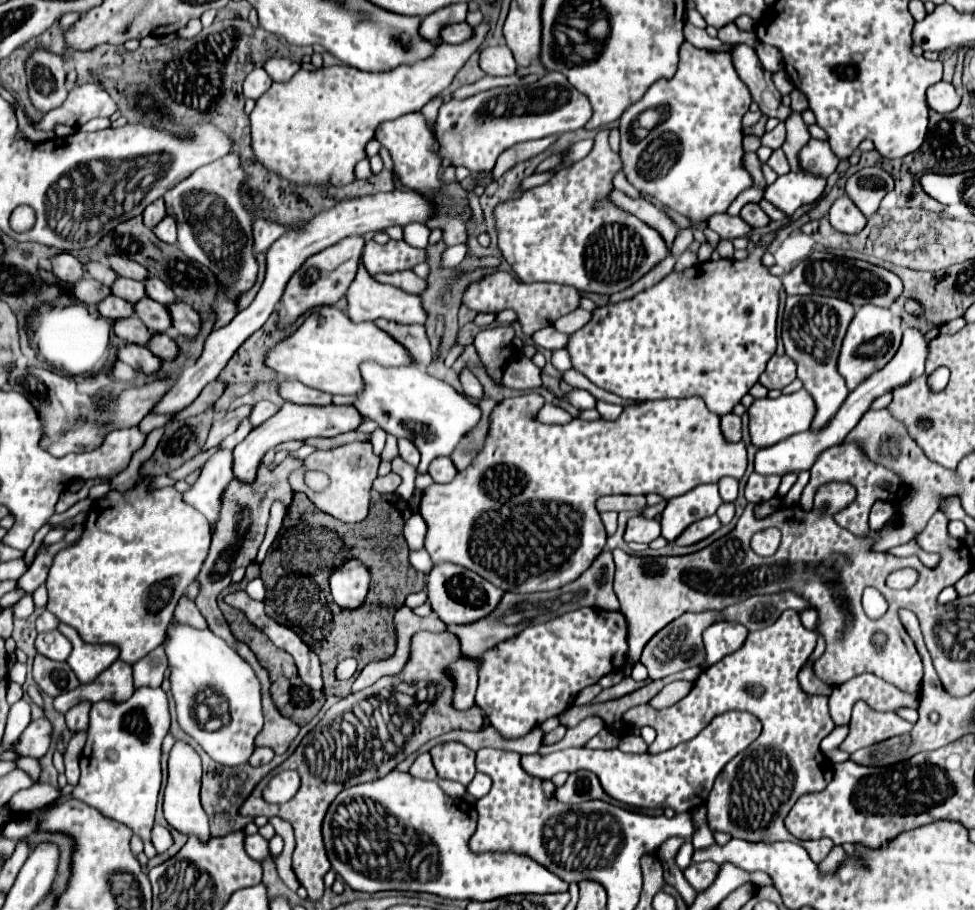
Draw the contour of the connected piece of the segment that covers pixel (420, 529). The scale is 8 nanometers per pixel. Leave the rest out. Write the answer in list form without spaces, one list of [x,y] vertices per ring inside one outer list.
[[[412,515],[404,525],[404,537],[406,537],[410,549],[424,549],[426,521],[420,515]]]

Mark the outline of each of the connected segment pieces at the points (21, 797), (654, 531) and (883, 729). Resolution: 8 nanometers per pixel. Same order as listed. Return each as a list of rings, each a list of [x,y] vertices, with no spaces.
[[[34,783],[30,789],[26,791],[18,791],[14,797],[12,797],[12,811],[16,815],[22,815],[22,813],[28,813],[28,811],[34,811],[34,809],[40,809],[48,803],[54,803],[56,797],[60,793],[52,787],[52,785],[46,785],[46,783]]]
[[[638,515],[638,517],[632,517],[628,521],[624,539],[628,543],[630,541],[636,541],[636,543],[652,543],[658,535],[660,535],[660,523],[658,523],[658,519],[644,519],[644,517]]]
[[[858,701],[852,709],[850,733],[842,741],[840,749],[846,753],[854,753],[884,739],[910,733],[910,729],[912,725],[898,715],[875,711],[864,701]]]

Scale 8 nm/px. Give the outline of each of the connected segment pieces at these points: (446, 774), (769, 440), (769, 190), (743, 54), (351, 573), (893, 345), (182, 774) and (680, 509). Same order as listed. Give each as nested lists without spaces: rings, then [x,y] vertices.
[[[448,741],[448,743],[438,743],[436,747],[430,749],[434,767],[438,771],[440,779],[452,779],[462,785],[468,785],[474,775],[474,757],[476,753],[472,749],[466,749],[466,745]]]
[[[800,389],[792,395],[780,395],[778,399],[756,399],[750,409],[748,409],[748,417],[750,417],[750,437],[752,443],[756,447],[770,447],[798,431],[806,431],[812,423],[814,417],[814,401],[810,397],[810,393],[806,393],[806,389]]]
[[[786,173],[766,187],[764,197],[788,217],[800,207],[818,199],[825,189],[825,178],[808,173]]]
[[[732,45],[730,55],[738,77],[746,81],[752,99],[760,105],[760,111],[768,117],[784,121],[790,115],[790,107],[782,107],[782,95],[772,83],[772,73],[764,71],[756,51],[748,45]]]
[[[356,559],[346,561],[334,575],[330,577],[330,591],[332,599],[342,609],[356,609],[364,603],[368,593],[368,567]]]
[[[862,305],[848,327],[838,357],[838,373],[846,379],[848,391],[854,391],[862,381],[866,381],[866,377],[882,369],[896,355],[900,341],[902,341],[902,317],[894,315],[890,309]]]
[[[176,741],[168,759],[168,783],[164,789],[164,817],[170,827],[186,833],[198,835],[202,841],[208,839],[208,817],[200,805],[200,783],[202,781],[202,761],[200,755],[186,741]]]
[[[716,483],[698,485],[698,489],[692,489],[686,495],[672,497],[660,515],[662,537],[674,541],[694,521],[714,515],[720,505],[722,505],[722,497],[718,493]]]

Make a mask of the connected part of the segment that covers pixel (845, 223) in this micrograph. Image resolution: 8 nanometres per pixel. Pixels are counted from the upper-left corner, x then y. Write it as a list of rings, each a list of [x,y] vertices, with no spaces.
[[[840,197],[834,201],[828,213],[830,225],[840,233],[860,233],[866,227],[866,217],[856,209],[856,205],[850,201],[850,197]]]

